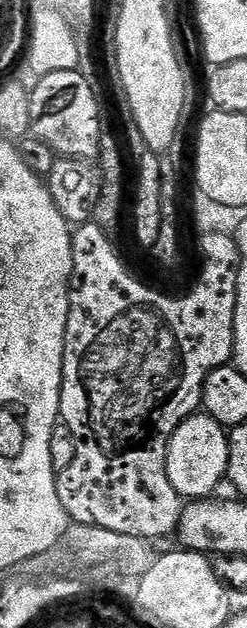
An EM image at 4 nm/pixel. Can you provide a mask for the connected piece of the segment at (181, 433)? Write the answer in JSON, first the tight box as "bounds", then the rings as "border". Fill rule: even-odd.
{"bounds":[166,413,230,501],"border":[[[195,413],[178,426],[169,441],[166,468],[169,481],[178,495],[192,501],[209,498],[227,476],[230,456],[227,430],[205,413]]]}

